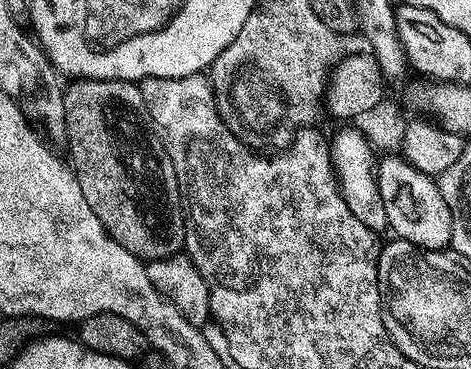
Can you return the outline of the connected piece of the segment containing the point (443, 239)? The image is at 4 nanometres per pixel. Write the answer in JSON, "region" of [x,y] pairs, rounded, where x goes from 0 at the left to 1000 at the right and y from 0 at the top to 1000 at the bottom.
{"region":[[[822,420],[800,453],[803,482],[811,491],[832,491],[847,501],[830,537],[820,537],[822,607],[828,629],[841,645],[877,659],[892,675],[947,678],[958,661],[966,596],[958,591],[958,564],[932,515],[932,493],[926,482],[904,480],[887,469],[868,439],[847,420]]]}

